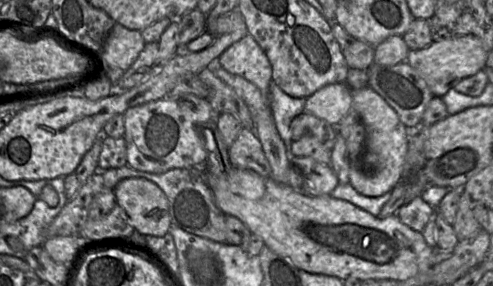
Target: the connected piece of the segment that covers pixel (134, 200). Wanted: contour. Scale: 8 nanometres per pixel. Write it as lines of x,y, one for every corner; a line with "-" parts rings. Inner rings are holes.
130,177
114,188
116,204
127,213
134,229
143,235
162,237
171,226
165,193
153,182

